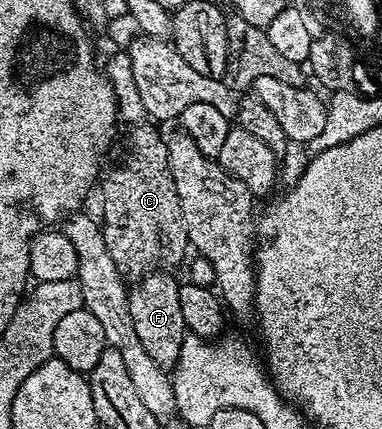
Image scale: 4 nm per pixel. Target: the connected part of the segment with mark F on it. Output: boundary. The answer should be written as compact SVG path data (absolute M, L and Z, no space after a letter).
M157 271L139 278L128 290L130 319L134 323L138 343L142 343L143 349L158 367L167 371L171 371L178 363L178 351L182 351L182 339L186 332L180 286L181 282L175 281L168 271Z

